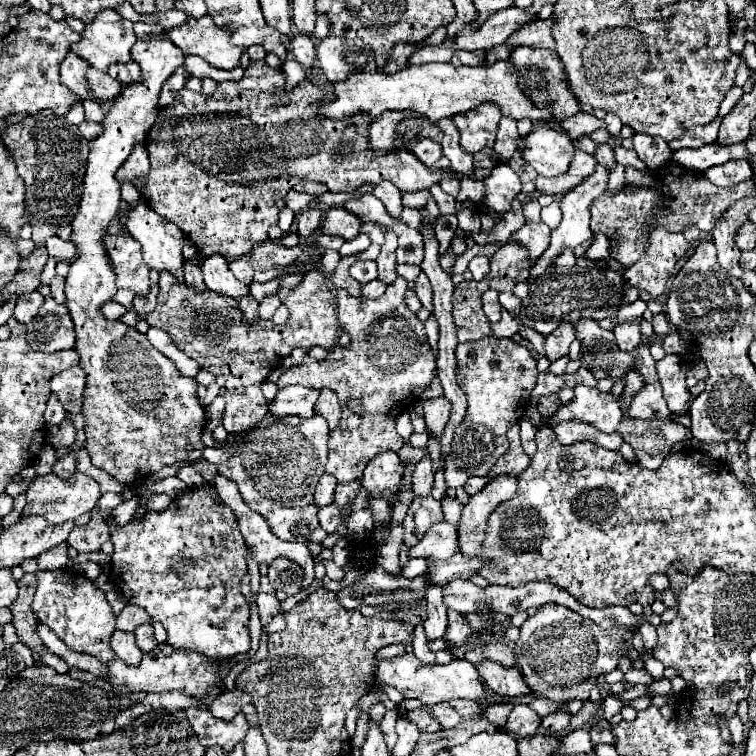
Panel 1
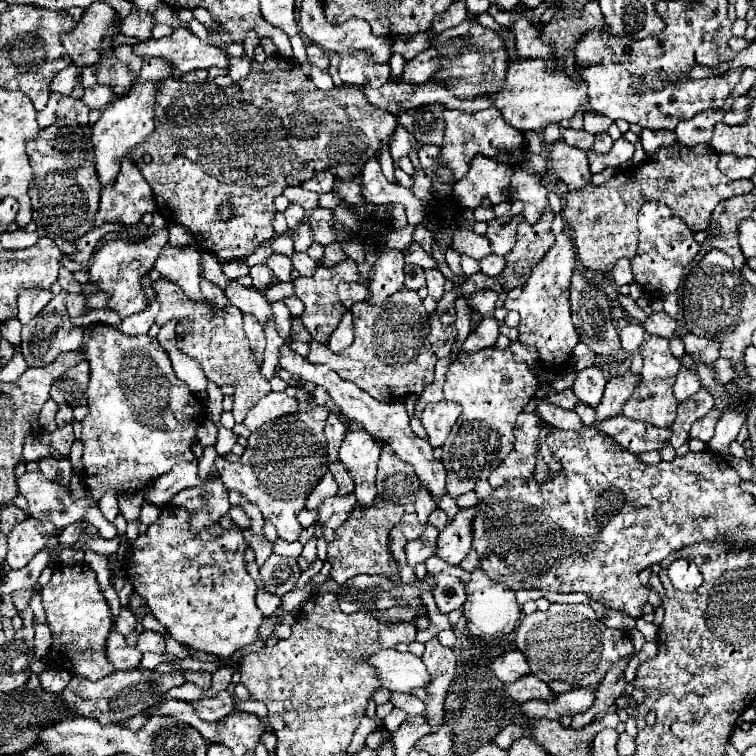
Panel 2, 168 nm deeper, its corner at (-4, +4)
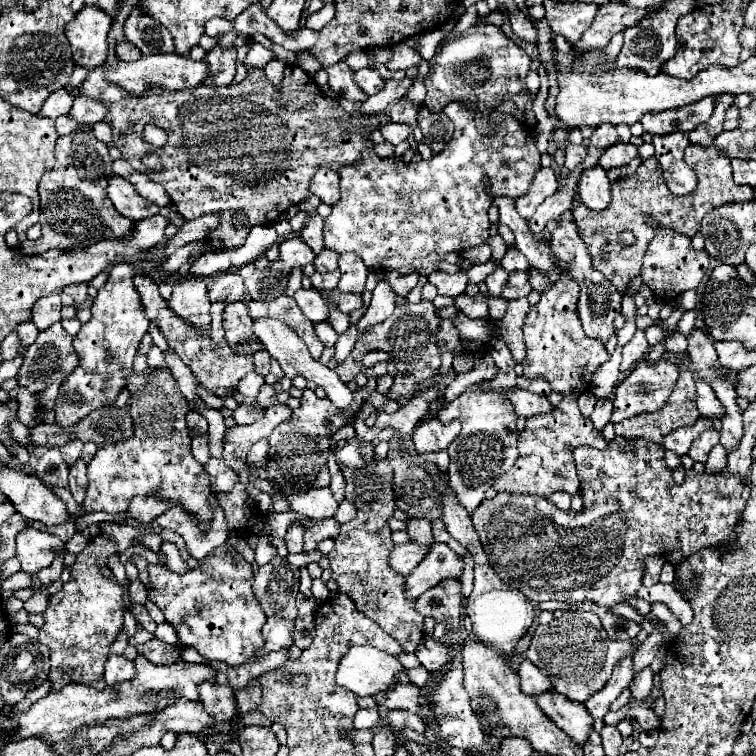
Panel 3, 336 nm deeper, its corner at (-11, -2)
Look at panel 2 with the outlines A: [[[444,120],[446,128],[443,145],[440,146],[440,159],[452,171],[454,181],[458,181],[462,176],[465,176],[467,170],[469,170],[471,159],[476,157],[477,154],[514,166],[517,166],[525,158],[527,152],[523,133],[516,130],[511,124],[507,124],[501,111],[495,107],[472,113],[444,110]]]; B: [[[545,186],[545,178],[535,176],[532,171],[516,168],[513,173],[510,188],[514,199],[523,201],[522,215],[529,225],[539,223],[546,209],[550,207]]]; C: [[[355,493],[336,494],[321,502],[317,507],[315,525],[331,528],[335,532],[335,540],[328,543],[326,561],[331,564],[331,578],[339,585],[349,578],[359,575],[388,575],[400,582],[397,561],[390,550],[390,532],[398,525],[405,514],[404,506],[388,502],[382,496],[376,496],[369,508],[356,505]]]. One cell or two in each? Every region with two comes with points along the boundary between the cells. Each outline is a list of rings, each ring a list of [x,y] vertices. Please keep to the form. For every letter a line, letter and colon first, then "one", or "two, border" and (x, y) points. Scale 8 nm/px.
A: one
B: one
C: two, border (356, 505), (346, 519), (334, 530)

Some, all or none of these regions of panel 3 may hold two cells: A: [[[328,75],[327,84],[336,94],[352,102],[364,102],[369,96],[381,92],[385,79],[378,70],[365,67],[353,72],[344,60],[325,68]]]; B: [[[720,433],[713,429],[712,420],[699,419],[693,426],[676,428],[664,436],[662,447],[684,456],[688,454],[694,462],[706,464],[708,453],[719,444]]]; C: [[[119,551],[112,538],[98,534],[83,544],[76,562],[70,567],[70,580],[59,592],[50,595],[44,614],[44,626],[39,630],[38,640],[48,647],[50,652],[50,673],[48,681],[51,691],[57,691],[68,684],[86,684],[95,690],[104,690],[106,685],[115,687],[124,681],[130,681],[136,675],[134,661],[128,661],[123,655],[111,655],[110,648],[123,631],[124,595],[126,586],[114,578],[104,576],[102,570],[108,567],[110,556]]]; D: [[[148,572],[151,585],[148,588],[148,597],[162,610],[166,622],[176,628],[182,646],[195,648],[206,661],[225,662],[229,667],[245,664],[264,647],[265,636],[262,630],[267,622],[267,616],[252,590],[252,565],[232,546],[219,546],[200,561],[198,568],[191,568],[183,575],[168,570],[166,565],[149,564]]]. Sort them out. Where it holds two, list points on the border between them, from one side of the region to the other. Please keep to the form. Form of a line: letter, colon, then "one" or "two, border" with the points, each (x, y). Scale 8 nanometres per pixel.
A: two, border (355, 72), (353, 74), (355, 83), (369, 95)
B: two, border (712, 429), (703, 431), (690, 445), (688, 453)
C: two, border (110, 654), (105, 662), (103, 672), (103, 680), (106, 684)
D: one

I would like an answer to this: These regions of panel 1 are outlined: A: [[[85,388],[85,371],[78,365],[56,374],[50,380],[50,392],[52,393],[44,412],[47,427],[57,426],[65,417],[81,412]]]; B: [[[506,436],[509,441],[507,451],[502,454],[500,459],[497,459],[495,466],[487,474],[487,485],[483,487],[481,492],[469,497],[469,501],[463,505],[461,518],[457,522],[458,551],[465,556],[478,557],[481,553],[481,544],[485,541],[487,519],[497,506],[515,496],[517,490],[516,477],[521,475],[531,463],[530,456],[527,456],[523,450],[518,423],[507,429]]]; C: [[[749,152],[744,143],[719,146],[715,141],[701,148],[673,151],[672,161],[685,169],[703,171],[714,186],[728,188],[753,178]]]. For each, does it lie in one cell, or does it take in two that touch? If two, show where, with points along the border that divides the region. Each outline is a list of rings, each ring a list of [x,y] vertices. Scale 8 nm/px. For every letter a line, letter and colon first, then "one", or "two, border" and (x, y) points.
A: two, border (52, 393), (61, 404), (69, 415)
B: two, border (515, 477), (499, 475), (488, 483)
C: two, border (748, 160), (746, 158), (730, 159), (718, 165), (710, 166), (704, 172)

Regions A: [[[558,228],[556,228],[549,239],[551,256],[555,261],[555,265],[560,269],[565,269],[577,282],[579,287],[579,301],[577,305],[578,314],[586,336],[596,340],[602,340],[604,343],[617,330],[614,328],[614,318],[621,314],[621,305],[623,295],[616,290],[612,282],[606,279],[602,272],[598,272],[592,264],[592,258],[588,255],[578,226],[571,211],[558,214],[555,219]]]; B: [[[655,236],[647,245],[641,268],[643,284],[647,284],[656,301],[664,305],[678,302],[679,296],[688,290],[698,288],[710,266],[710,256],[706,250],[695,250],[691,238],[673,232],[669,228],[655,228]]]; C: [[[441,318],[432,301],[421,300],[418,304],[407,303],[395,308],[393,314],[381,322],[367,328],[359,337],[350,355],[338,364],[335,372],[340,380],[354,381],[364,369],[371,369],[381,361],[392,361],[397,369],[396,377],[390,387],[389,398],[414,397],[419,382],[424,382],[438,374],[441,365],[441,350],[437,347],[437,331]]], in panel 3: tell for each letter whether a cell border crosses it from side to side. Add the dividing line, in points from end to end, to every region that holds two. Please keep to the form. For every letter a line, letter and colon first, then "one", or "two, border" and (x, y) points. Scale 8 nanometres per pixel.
A: one
B: one
C: two, border (391, 360), (388, 352), (380, 349), (370, 349), (361, 360), (364, 368)

